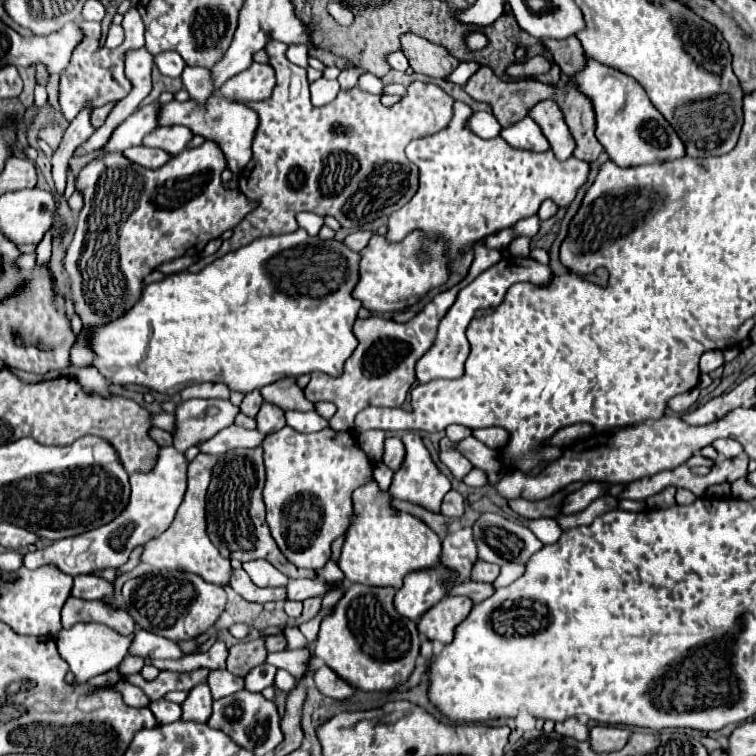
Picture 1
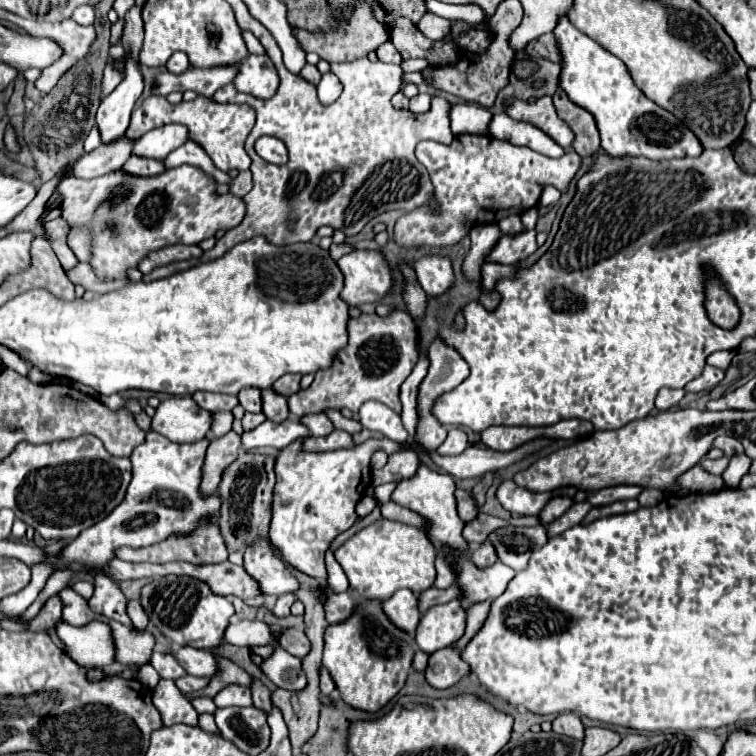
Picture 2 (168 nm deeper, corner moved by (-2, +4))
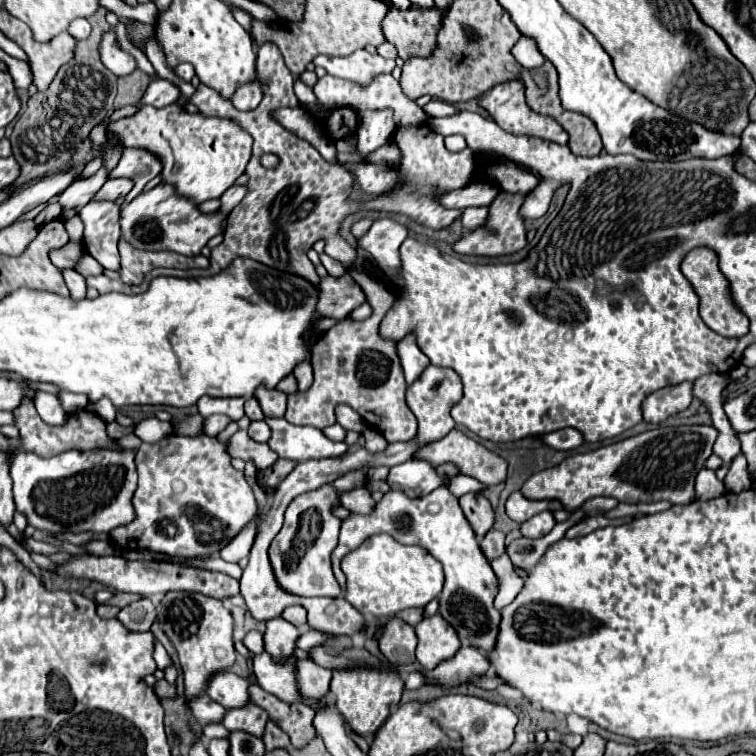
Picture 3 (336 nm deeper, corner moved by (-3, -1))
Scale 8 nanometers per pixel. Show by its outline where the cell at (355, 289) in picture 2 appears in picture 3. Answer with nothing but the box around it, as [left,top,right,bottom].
[317,273,365,319]

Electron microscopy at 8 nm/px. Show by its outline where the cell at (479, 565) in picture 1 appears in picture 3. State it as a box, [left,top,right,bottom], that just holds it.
[481,529,505,559]

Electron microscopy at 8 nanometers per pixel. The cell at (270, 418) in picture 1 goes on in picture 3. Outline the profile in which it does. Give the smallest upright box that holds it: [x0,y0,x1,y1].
[255,387,287,417]

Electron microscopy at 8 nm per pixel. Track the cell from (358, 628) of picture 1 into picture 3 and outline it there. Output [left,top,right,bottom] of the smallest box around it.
[331,669,403,735]

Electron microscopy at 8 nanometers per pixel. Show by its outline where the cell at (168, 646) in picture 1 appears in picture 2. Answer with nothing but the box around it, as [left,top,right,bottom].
[172,646,218,676]

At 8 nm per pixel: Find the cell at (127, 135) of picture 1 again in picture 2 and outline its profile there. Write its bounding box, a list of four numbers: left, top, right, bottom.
[68,134,134,178]

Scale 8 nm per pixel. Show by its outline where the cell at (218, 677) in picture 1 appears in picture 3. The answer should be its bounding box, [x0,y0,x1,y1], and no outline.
[223,703,267,739]

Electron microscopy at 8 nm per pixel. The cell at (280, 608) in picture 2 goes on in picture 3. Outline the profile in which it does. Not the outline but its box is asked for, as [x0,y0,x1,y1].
[263,617,301,663]

